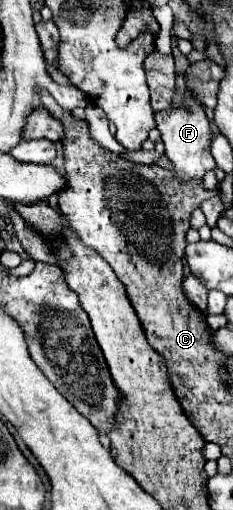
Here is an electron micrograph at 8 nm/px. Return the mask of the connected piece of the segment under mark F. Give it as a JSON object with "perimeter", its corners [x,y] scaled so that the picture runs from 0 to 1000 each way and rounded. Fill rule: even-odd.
{"perimeter":[[[820,178],[785,194],[777,210],[742,210],[725,218],[665,222],[665,241],[708,280],[708,304],[734,312],[742,331],[760,335],[768,351],[785,355],[863,351],[880,335],[923,331],[923,312],[906,304],[906,273],[914,273],[906,245],[897,245],[880,214],[863,210],[863,202],[845,202],[845,194],[828,194]]]}

